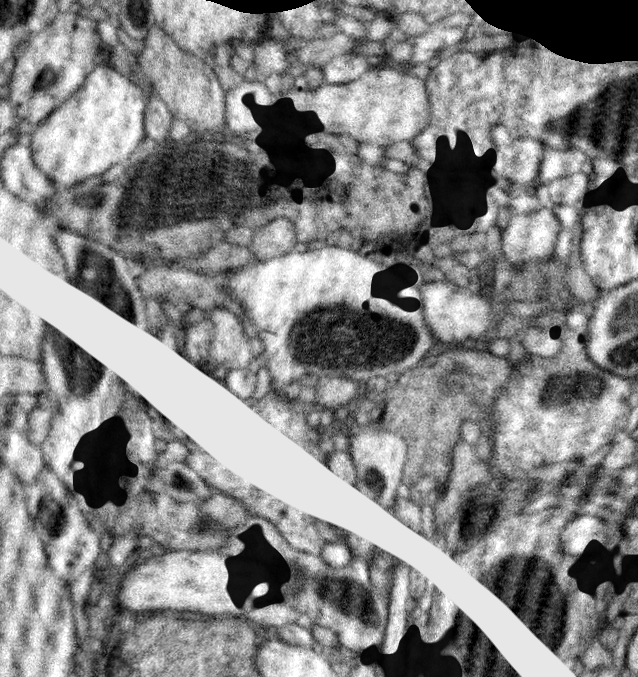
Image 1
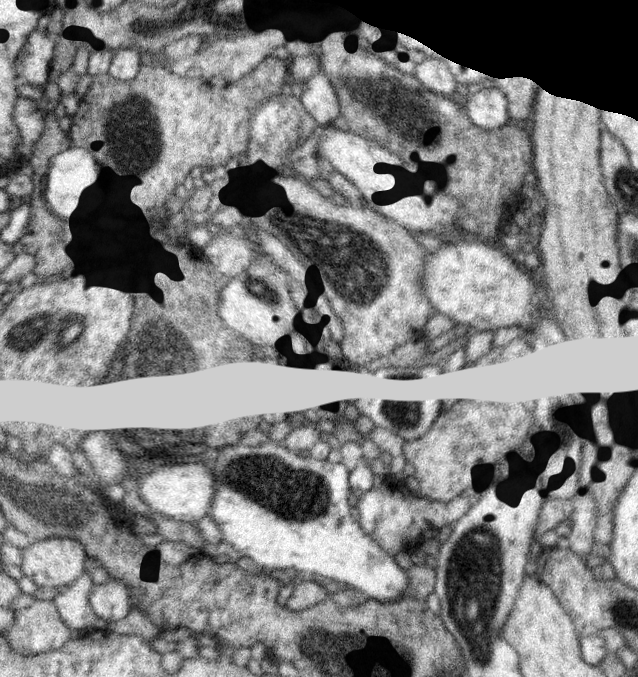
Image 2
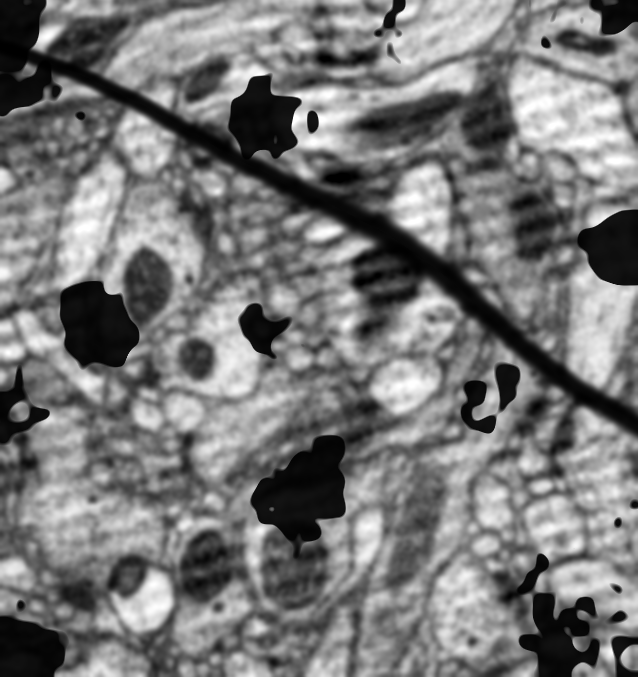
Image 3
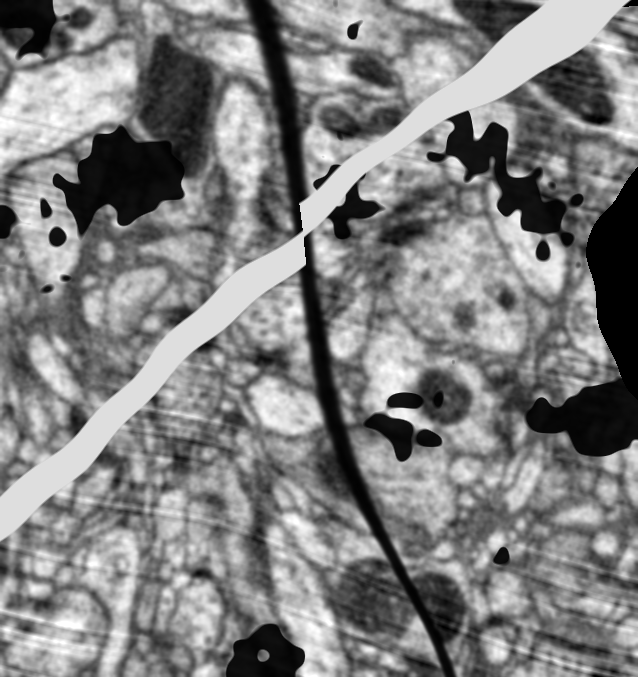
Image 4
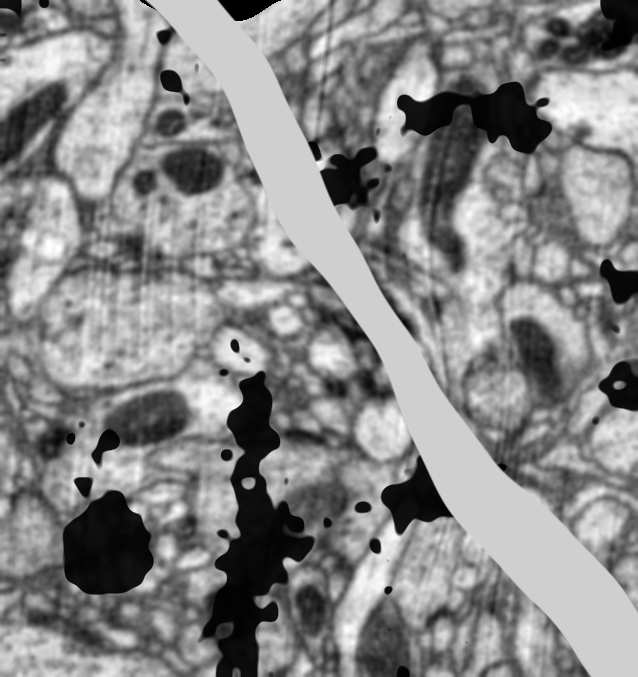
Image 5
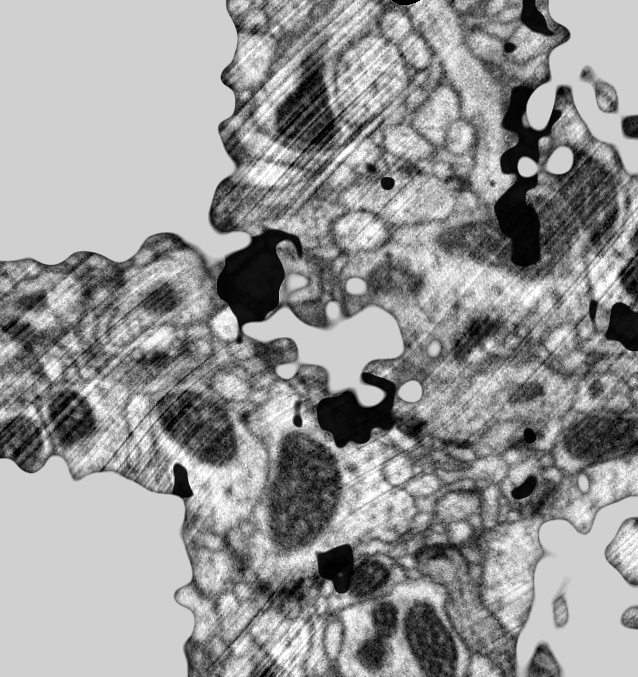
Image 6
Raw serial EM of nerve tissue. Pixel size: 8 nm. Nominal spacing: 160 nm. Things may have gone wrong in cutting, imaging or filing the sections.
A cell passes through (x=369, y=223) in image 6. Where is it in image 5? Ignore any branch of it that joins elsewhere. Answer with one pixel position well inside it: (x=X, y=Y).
(x=371, y=579)

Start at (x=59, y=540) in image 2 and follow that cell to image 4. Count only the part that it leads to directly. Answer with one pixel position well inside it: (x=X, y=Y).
(x=168, y=509)

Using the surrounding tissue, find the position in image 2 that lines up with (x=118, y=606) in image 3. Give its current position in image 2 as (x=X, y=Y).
(x=79, y=157)

